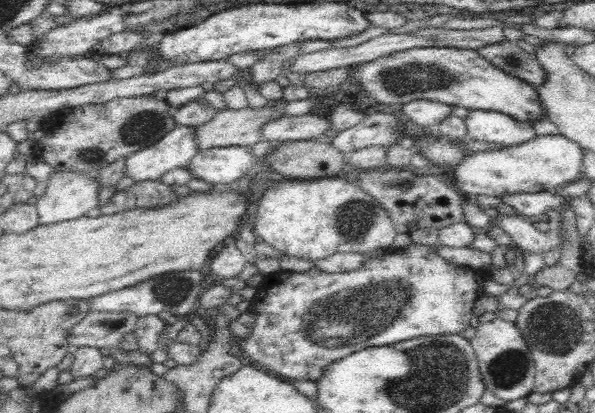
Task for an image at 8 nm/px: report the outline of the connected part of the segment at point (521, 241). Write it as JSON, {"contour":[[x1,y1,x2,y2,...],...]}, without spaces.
{"contour":[[512,214,512,216,501,215,496,217,492,223,508,234,508,237,511,238,512,247,518,247,522,251,542,255,547,250,559,251,560,244,563,242,555,227,547,234,546,232,540,232,533,226,531,220,518,214]]}

